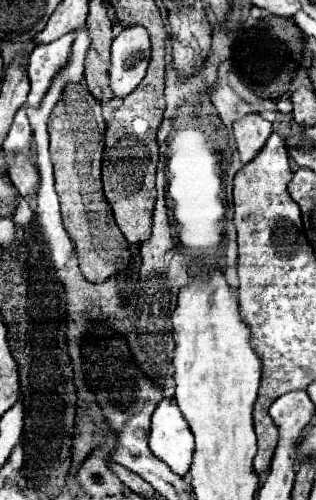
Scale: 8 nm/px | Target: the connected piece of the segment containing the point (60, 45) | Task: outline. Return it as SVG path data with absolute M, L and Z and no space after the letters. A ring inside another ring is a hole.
M67 33L49 45L35 47L33 53L29 55L29 65L27 65L27 77L31 81L31 91L27 97L29 105L39 105L55 71L67 63L71 41L73 35Z

